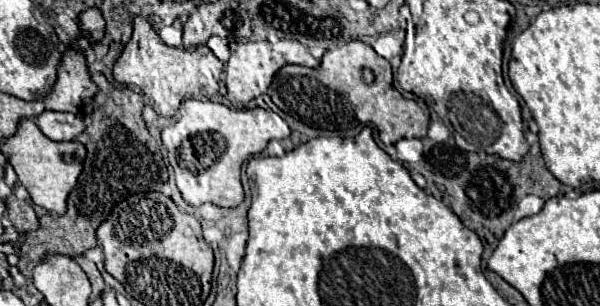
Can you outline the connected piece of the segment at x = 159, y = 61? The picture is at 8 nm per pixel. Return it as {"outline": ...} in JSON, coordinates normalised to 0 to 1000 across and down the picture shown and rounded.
{"outline":[[[225,52],[225,65],[222,65],[222,118],[218,118],[215,144],[208,150],[205,176],[198,183],[198,196],[192,203],[188,248],[192,248],[195,268],[202,268],[202,275],[222,275],[222,281],[235,288],[238,301],[288,301],[292,281],[295,281],[295,294],[308,294],[308,281],[318,281],[318,307],[315,314],[338,314],[342,307],[345,320],[352,320],[352,301],[358,301],[358,288],[362,288],[362,275],[358,275],[362,255],[358,248],[348,255],[348,248],[338,242],[342,229],[348,235],[348,222],[335,216],[332,203],[345,203],[348,190],[342,183],[338,196],[328,196],[328,170],[335,170],[335,163],[325,163],[325,176],[322,176],[322,170],[312,170],[312,163],[295,163],[295,157],[285,157],[285,150],[275,150],[272,131],[262,118],[262,105],[245,72],[245,59]]]}

